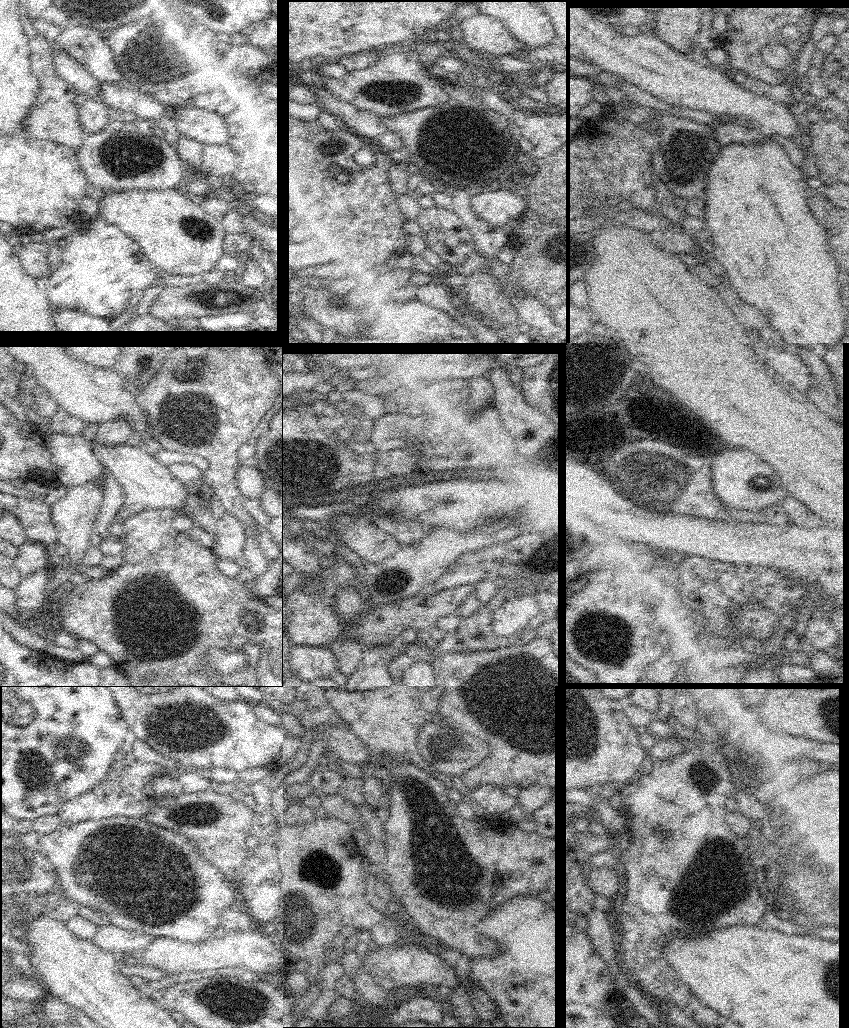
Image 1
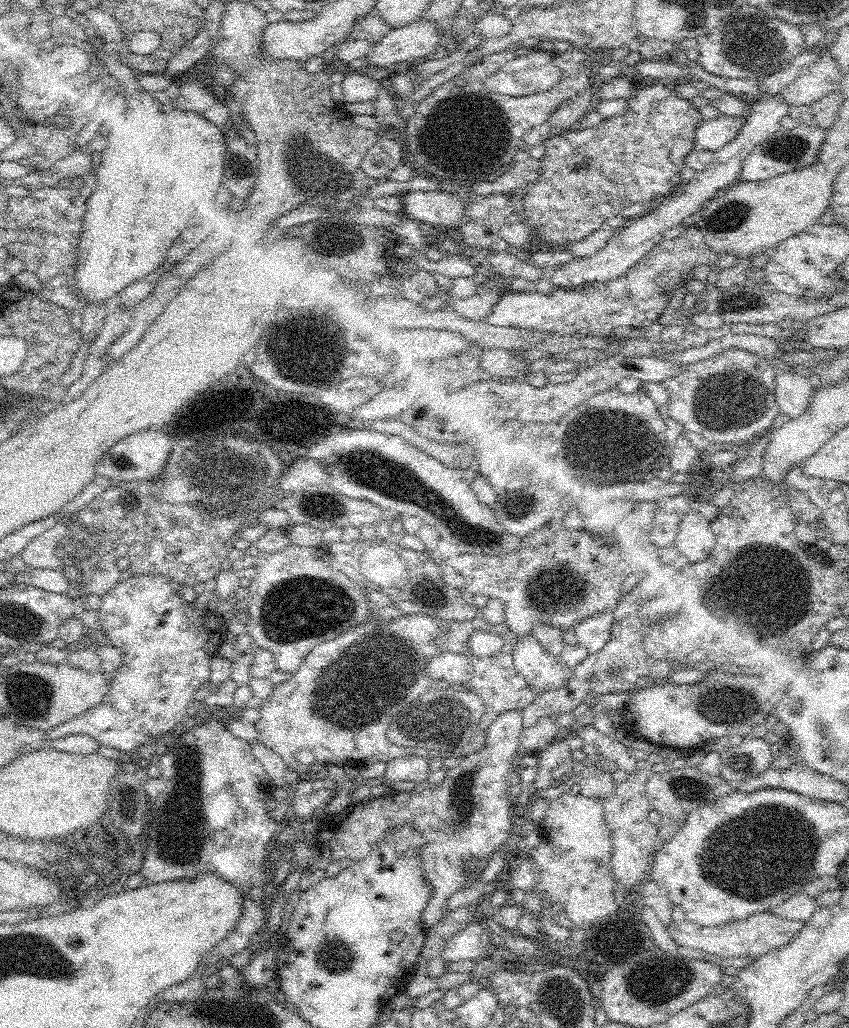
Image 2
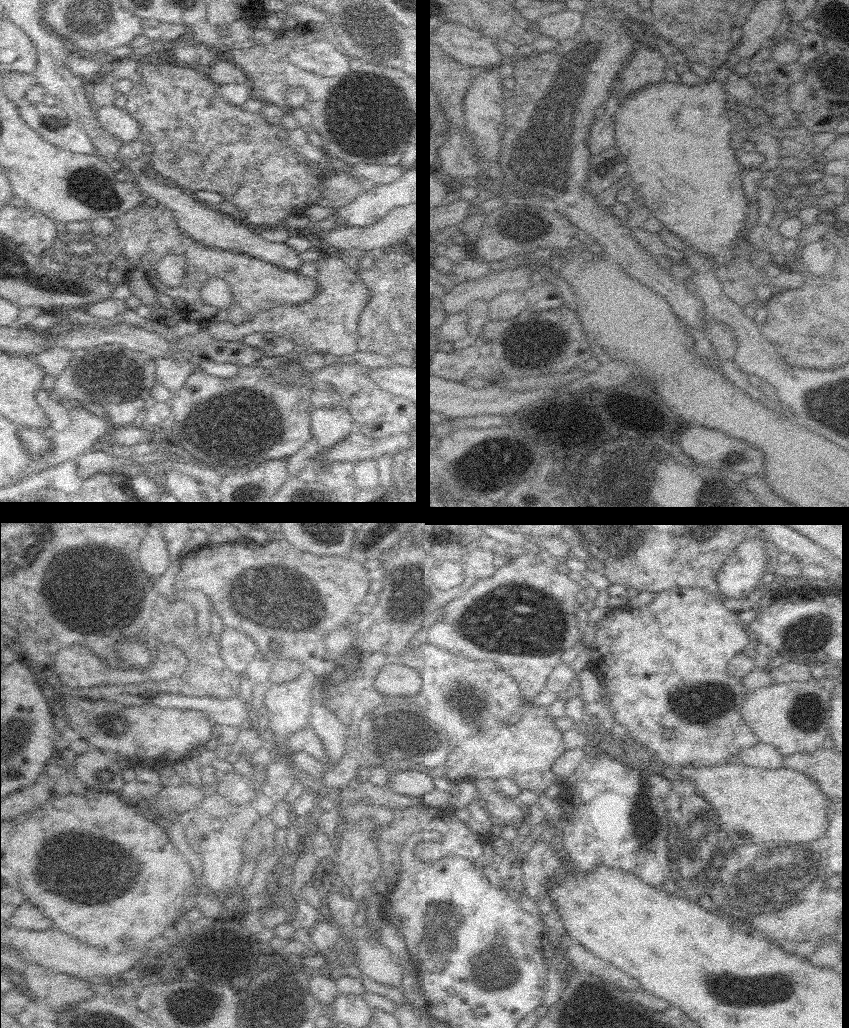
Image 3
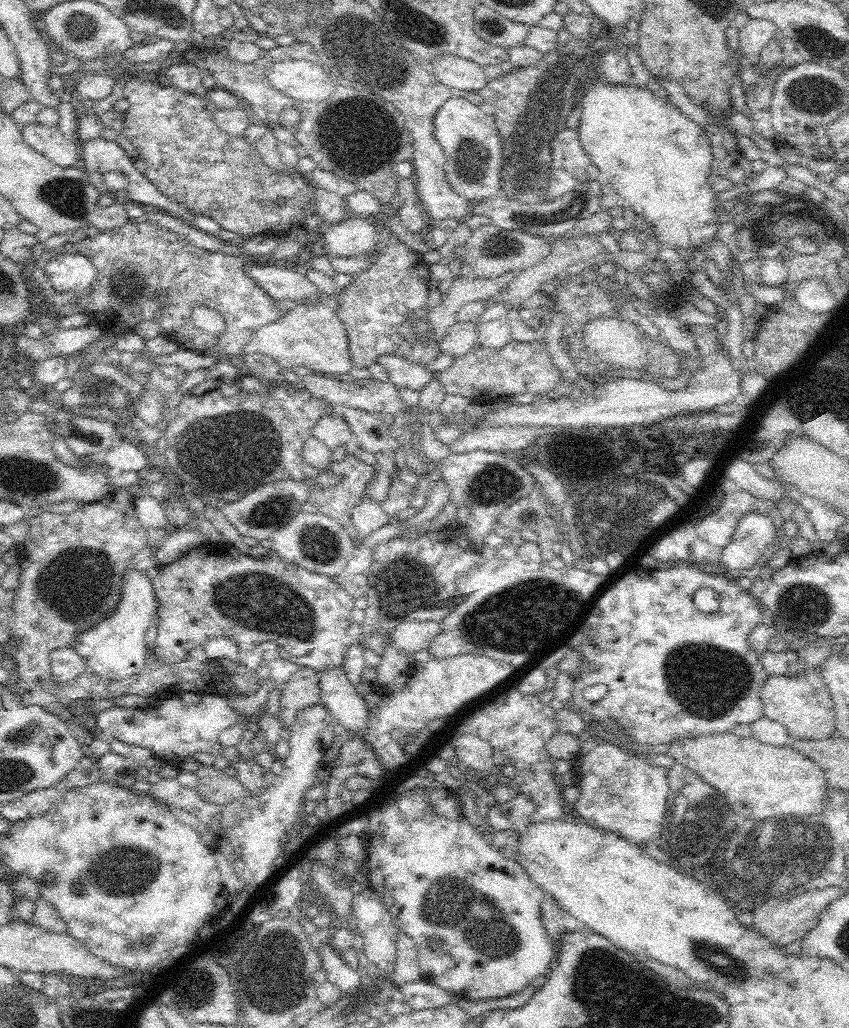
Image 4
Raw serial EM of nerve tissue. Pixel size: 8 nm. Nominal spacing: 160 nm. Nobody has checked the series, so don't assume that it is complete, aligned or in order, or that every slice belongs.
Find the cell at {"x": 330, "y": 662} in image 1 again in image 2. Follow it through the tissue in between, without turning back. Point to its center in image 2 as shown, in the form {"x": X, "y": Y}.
{"x": 591, "y": 635}

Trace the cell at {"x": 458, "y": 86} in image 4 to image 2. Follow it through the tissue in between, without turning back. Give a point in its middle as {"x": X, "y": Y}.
{"x": 408, "y": 44}

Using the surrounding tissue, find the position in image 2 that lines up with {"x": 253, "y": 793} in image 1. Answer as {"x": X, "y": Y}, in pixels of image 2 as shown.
{"x": 647, "y": 767}

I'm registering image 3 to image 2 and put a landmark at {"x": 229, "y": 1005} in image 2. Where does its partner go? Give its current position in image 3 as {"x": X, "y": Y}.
{"x": 606, "y": 1020}

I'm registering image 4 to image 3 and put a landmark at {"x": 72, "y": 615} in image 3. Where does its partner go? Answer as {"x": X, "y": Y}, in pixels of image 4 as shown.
{"x": 62, "y": 618}

